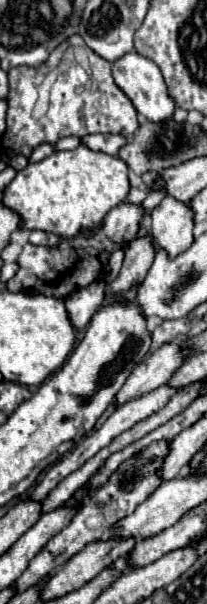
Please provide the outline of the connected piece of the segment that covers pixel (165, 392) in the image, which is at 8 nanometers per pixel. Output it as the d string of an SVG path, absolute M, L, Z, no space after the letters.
M160 386L160 388L156 388L156 390L152 390L152 392L148 392L148 394L144 394L142 398L136 398L136 400L130 400L130 402L126 402L124 406L120 406L120 408L116 408L114 410L114 414L112 416L108 416L108 420L98 428L98 430L94 430L92 434L88 434L72 452L68 452L62 460L58 460L48 472L46 472L46 476L40 480L40 484L34 488L34 492L28 496L30 500L34 500L34 502L42 502L56 486L58 486L58 482L60 480L64 480L68 474L72 474L72 472L76 472L86 460L90 460L98 450L102 450L104 446L108 446L116 436L120 436L122 432L126 432L126 430L130 430L136 422L140 422L140 420L144 420L144 418L148 418L148 416L152 416L154 412L158 412L162 406L166 406L166 402L172 398L176 394L176 390L174 388L170 388L170 386Z

